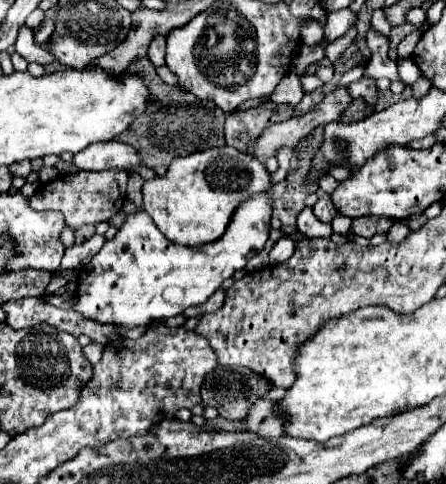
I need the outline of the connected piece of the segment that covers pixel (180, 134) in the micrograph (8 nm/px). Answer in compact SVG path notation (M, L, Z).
M148 57L136 59L126 69L126 75L142 77L146 73L146 69L152 69L152 79L144 77L144 83L150 91L150 105L124 133L114 137L114 141L122 141L122 143L128 143L130 147L134 147L138 151L142 163L148 165L150 169L154 169L156 175L164 175L168 165L176 157L184 157L184 155L190 155L194 151L226 145L226 141L224 141L226 113L218 105L214 105L210 101L200 101L198 97L194 97L188 91L166 85L156 75L156 69L154 69L154 65L150 63Z

